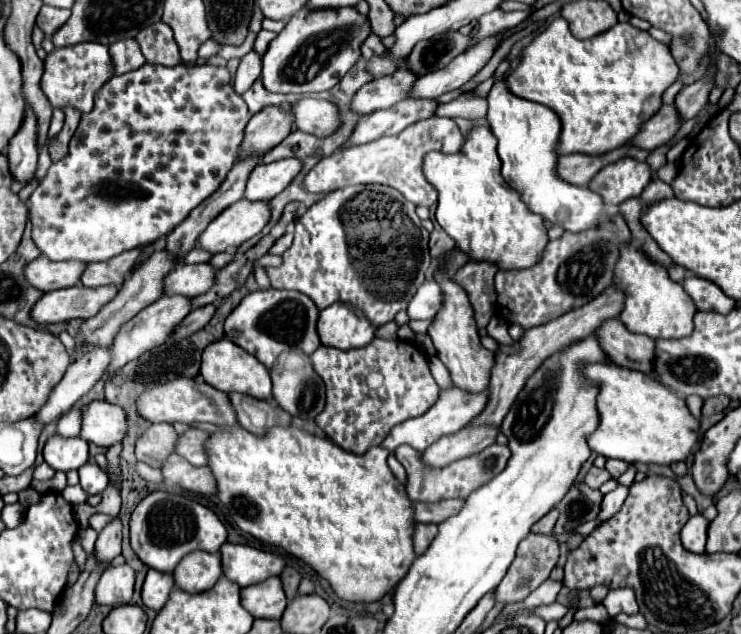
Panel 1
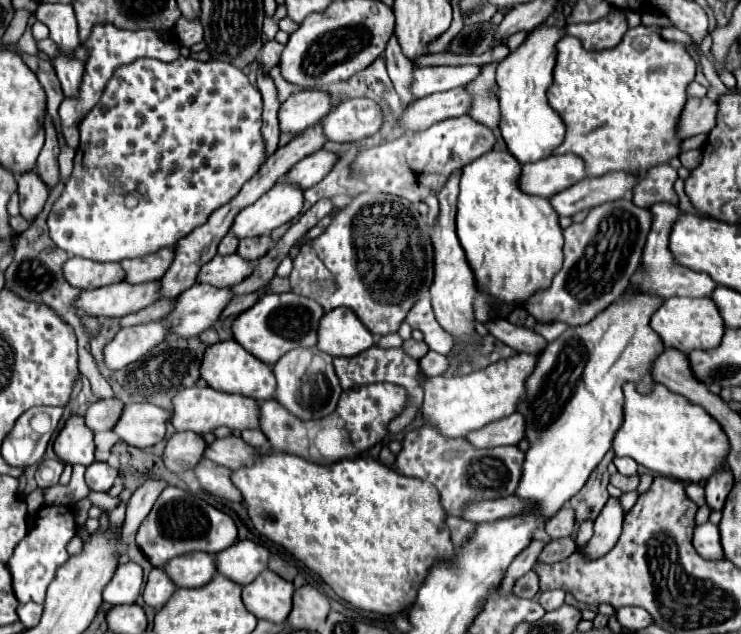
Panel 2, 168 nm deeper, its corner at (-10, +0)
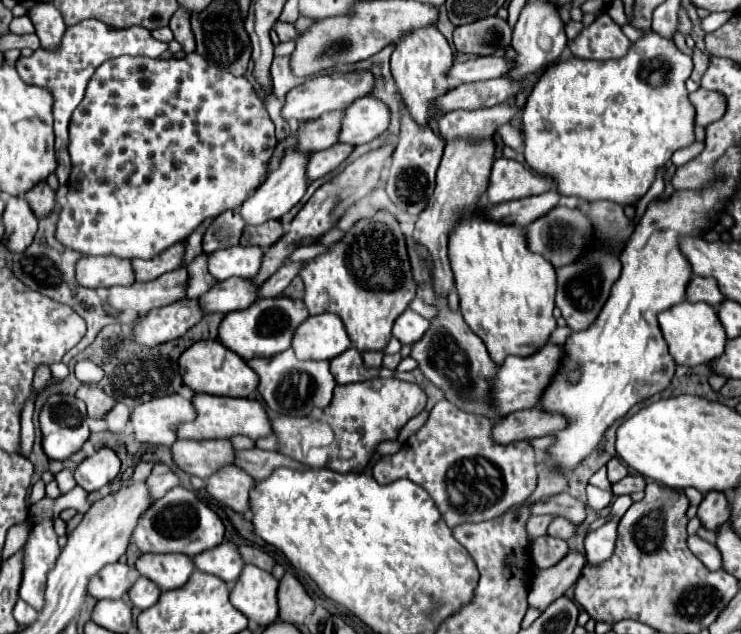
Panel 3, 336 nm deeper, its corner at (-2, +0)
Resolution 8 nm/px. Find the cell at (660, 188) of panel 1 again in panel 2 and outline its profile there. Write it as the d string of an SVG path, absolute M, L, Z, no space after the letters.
M656 203L650 211L654 215L654 223L652 223L652 229L648 233L648 241L646 241L646 247L644 247L644 253L642 253L642 265L632 275L632 281L630 281L628 291L656 293L656 295L660 295L664 299L668 299L672 295L682 295L682 297L710 297L712 291L718 285L706 273L698 273L698 271L692 271L688 267L678 265L674 261L670 249L668 249L668 237L670 237L672 225L674 225L674 221L680 215L678 207L674 207L670 203Z

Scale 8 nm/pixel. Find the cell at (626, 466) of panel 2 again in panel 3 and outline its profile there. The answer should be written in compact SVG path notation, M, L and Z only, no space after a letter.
M618 457L610 459L606 467L608 467L608 479L610 479L610 483L616 483L616 481L620 481L620 479L624 479L628 475L626 465Z

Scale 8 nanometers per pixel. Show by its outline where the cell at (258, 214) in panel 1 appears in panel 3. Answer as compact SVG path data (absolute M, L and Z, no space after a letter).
M288 151L288 157L284 157L278 167L274 167L266 181L242 203L240 215L248 225L262 225L272 219L280 219L286 215L304 195L306 191L306 179L304 179L304 165L308 163L308 155L296 155L296 151Z

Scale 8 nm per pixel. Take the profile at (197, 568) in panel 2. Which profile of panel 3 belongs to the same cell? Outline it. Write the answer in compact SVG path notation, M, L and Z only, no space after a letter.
M140 555L136 561L136 569L140 575L152 579L162 591L178 589L188 583L194 573L194 561L188 555Z

